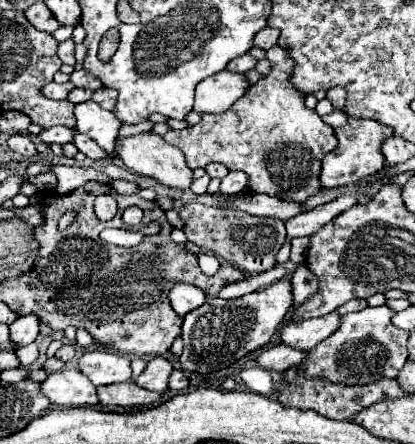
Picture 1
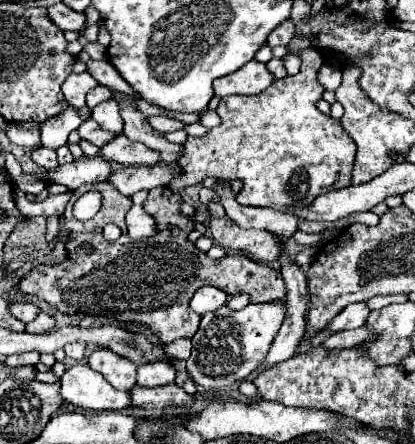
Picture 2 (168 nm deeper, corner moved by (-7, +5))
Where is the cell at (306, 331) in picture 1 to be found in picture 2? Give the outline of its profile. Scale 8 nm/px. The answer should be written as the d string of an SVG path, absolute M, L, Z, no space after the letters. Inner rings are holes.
M352 304L344 308L330 324L326 330L330 332L340 332L340 330L350 330L350 328L360 328L366 324L370 314L370 308L366 304Z

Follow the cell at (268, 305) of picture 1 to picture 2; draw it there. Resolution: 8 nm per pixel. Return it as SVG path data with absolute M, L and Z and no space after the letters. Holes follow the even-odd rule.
M282 302L248 304L244 310L238 312L224 306L222 310L204 314L200 328L192 338L192 354L186 360L186 370L190 378L198 386L214 392L242 382L266 358L270 344L282 326L284 314L286 306Z

